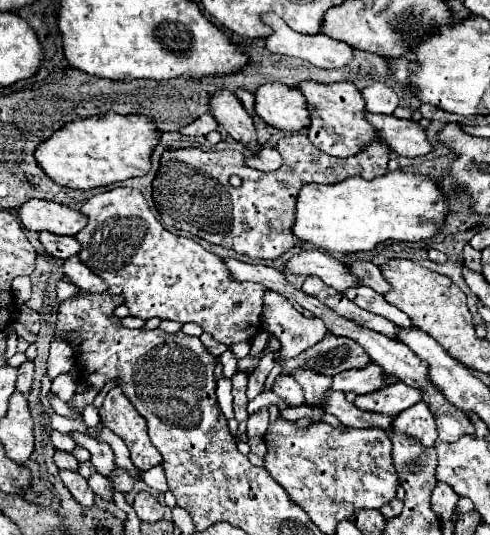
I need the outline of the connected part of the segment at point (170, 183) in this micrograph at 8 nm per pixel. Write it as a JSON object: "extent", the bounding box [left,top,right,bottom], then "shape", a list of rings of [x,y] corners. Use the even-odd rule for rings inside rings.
{"extent":[153,133,389,259],"shape":[[[305,133],[285,135],[283,139],[279,139],[277,151],[283,157],[283,165],[281,169],[273,173],[245,167],[243,155],[239,151],[203,151],[197,147],[165,151],[161,159],[161,169],[153,181],[153,191],[155,191],[153,201],[159,211],[159,221],[165,227],[173,227],[189,235],[195,235],[199,239],[205,239],[213,245],[233,249],[235,253],[247,255],[249,259],[277,259],[289,249],[303,243],[303,241],[297,241],[297,237],[291,233],[291,227],[295,225],[295,197],[299,195],[299,189],[303,185],[337,183],[353,175],[361,175],[363,179],[375,179],[387,173],[387,163],[389,163],[389,147],[385,143],[371,143],[365,151],[353,157],[337,159],[313,147],[313,143],[307,139]],[[231,175],[237,175],[241,179],[239,187],[231,187],[229,183]]]}

